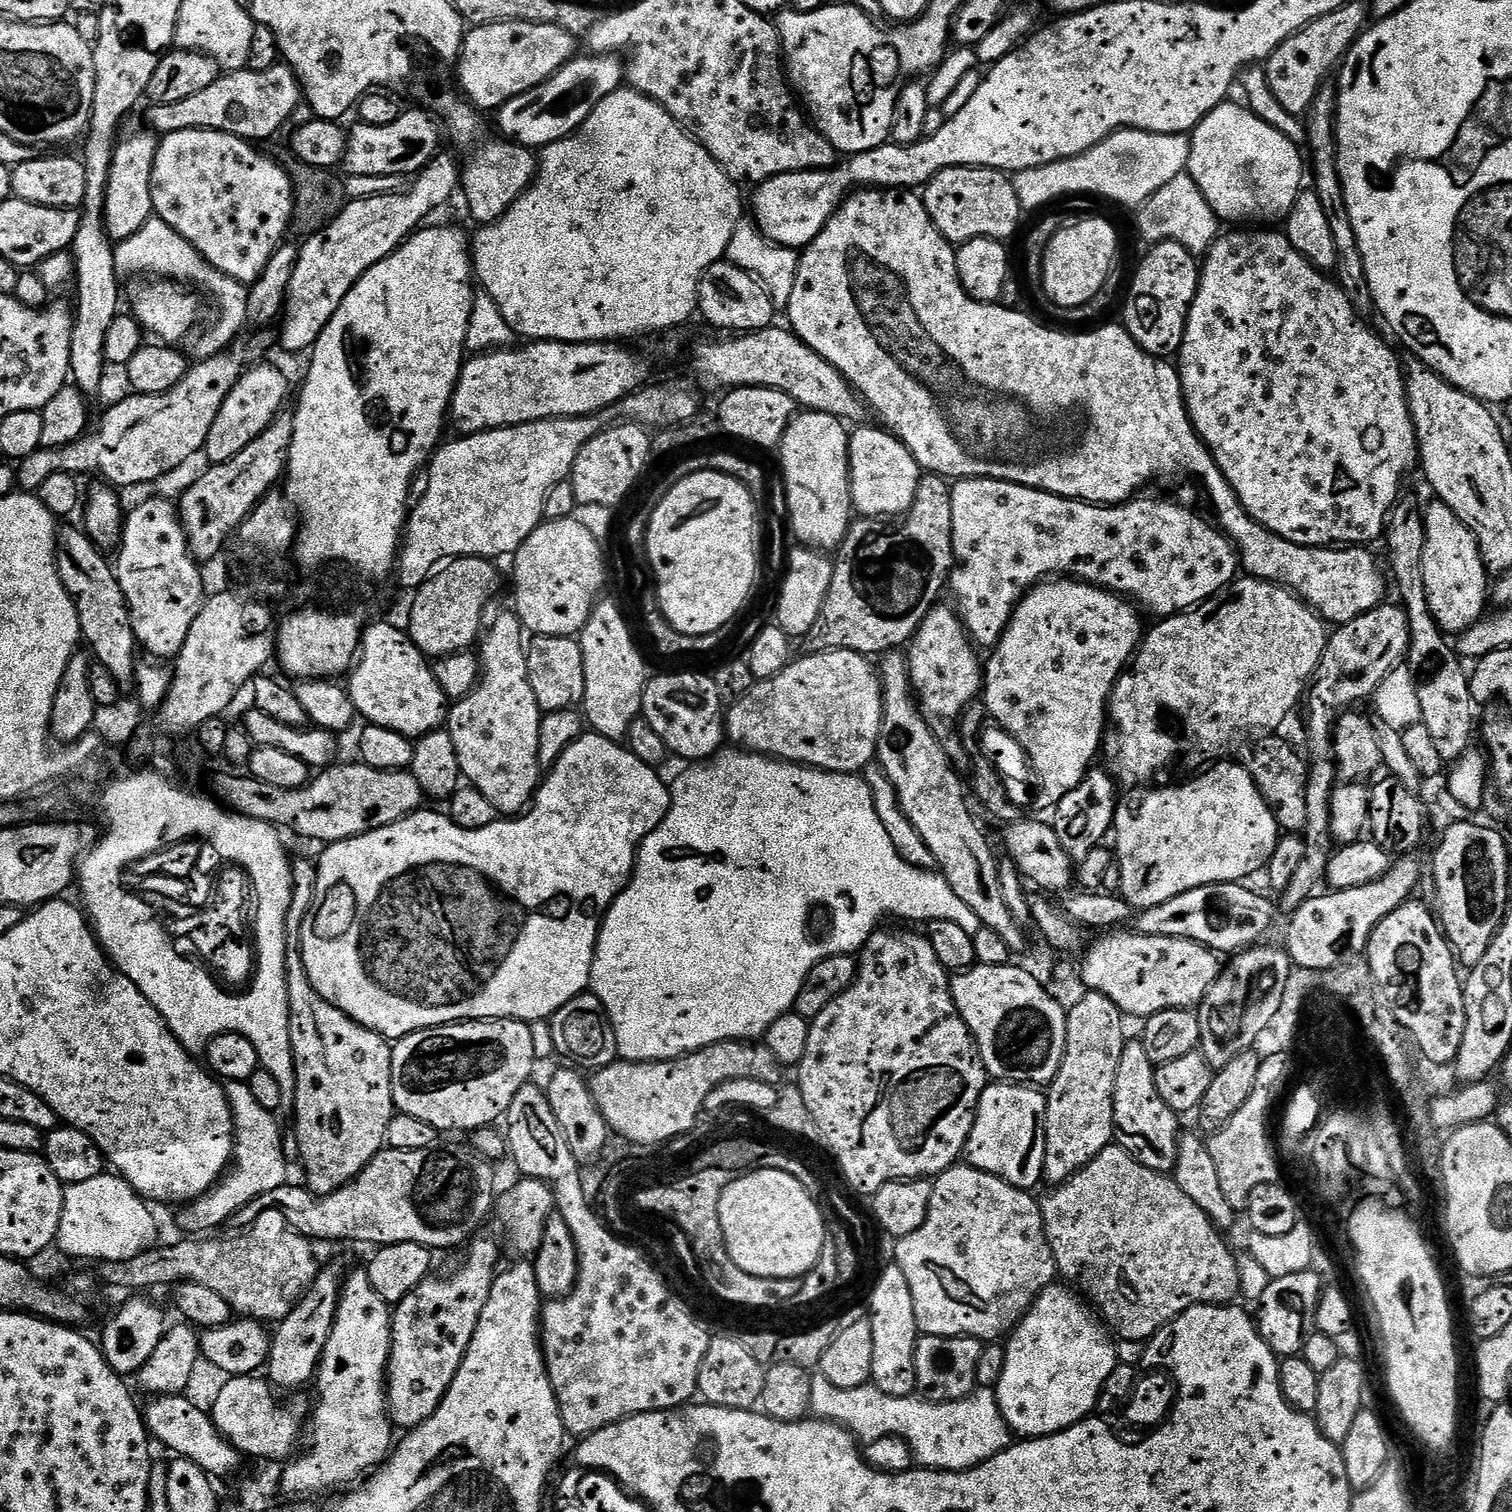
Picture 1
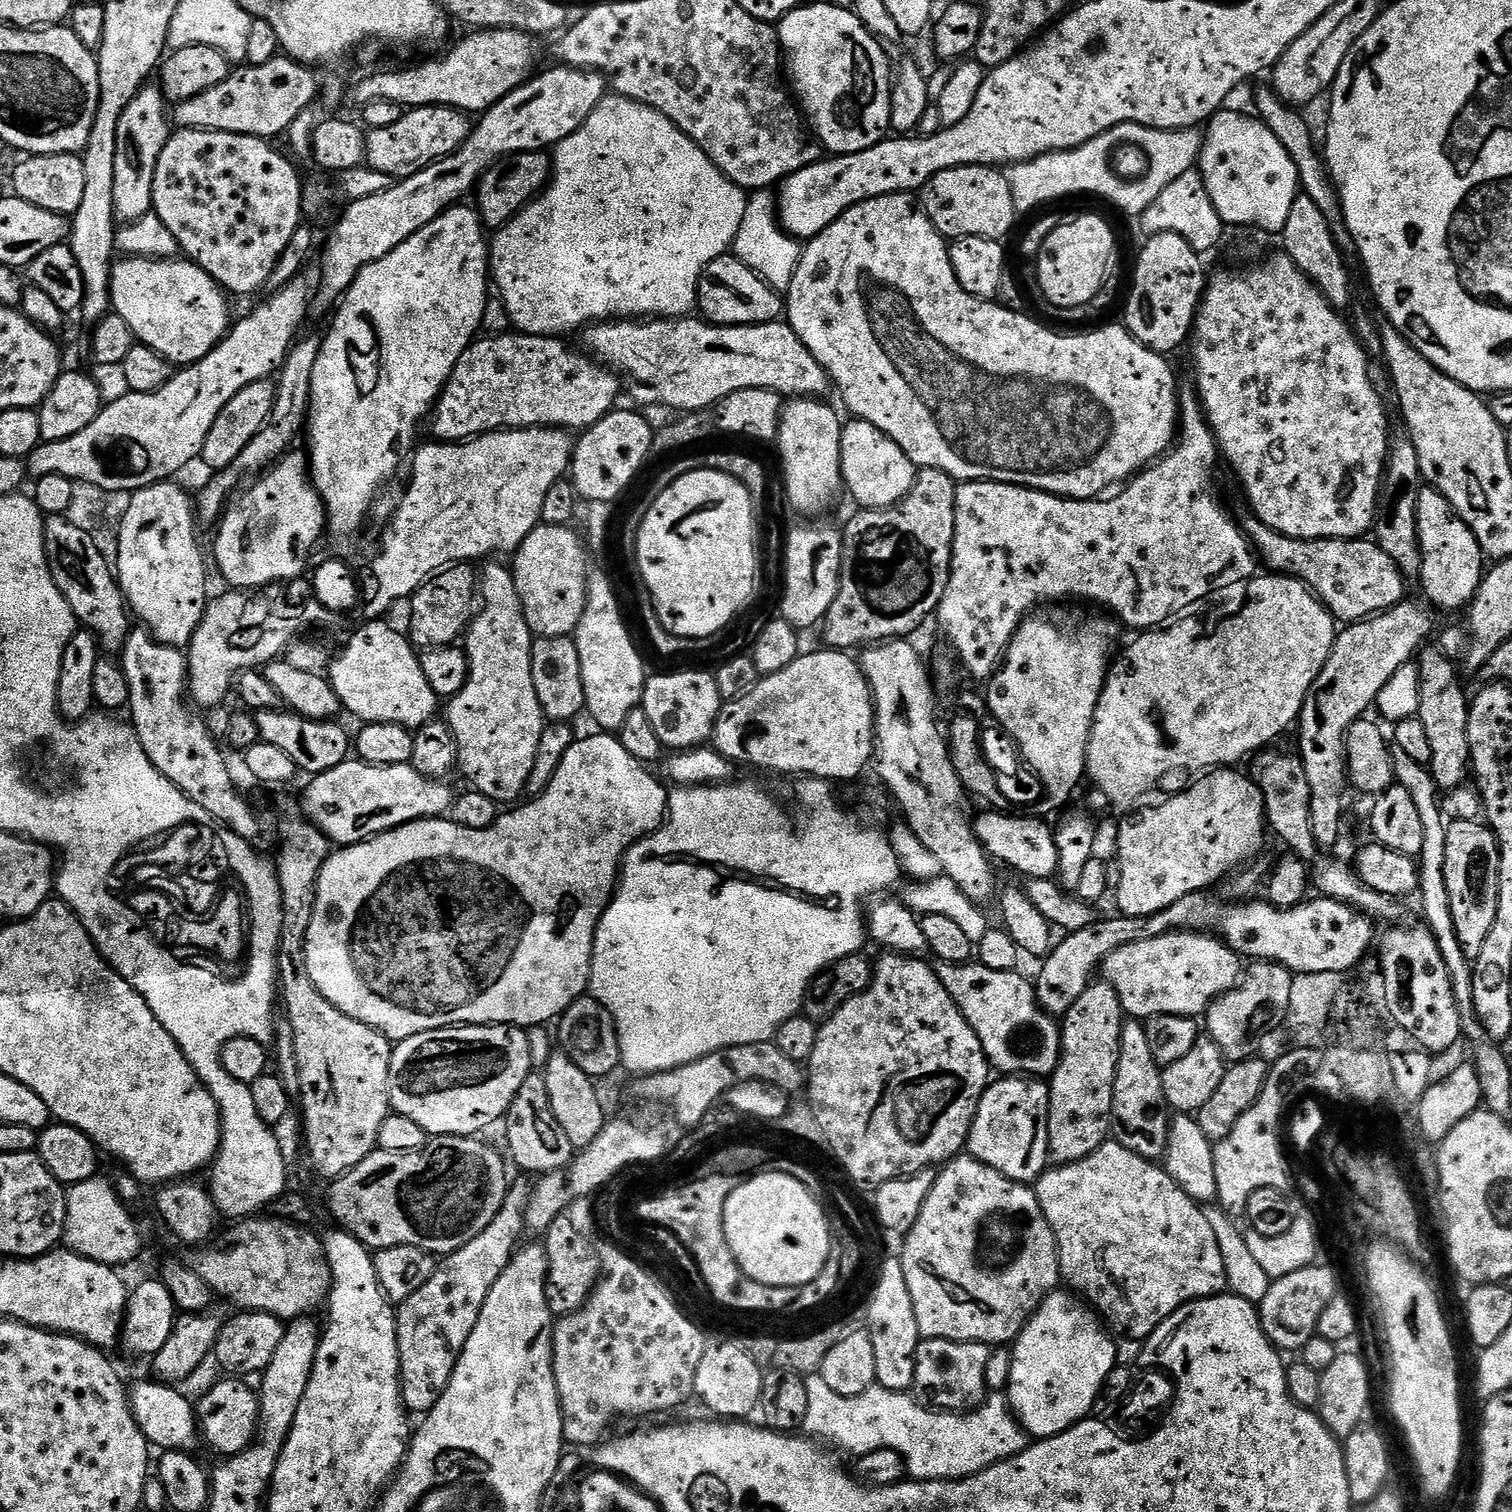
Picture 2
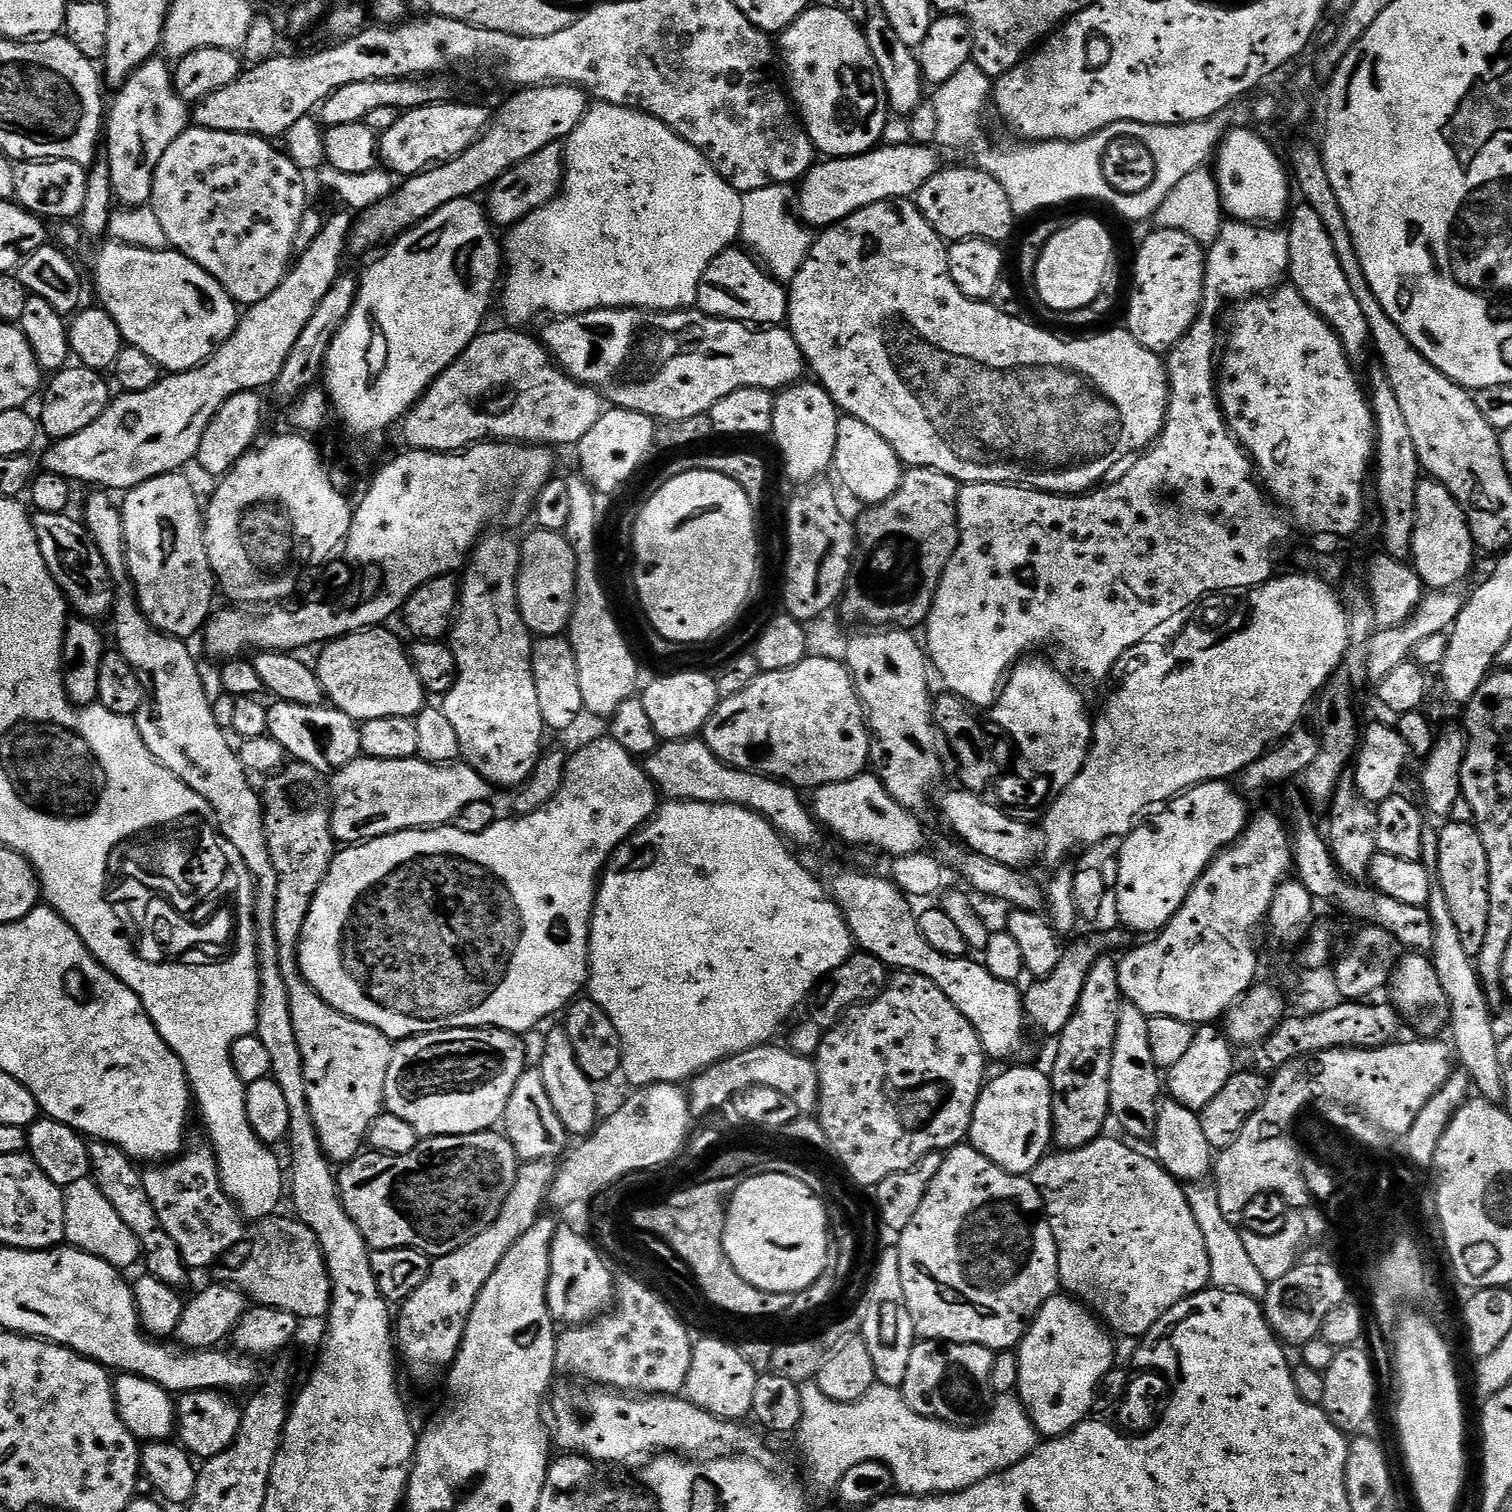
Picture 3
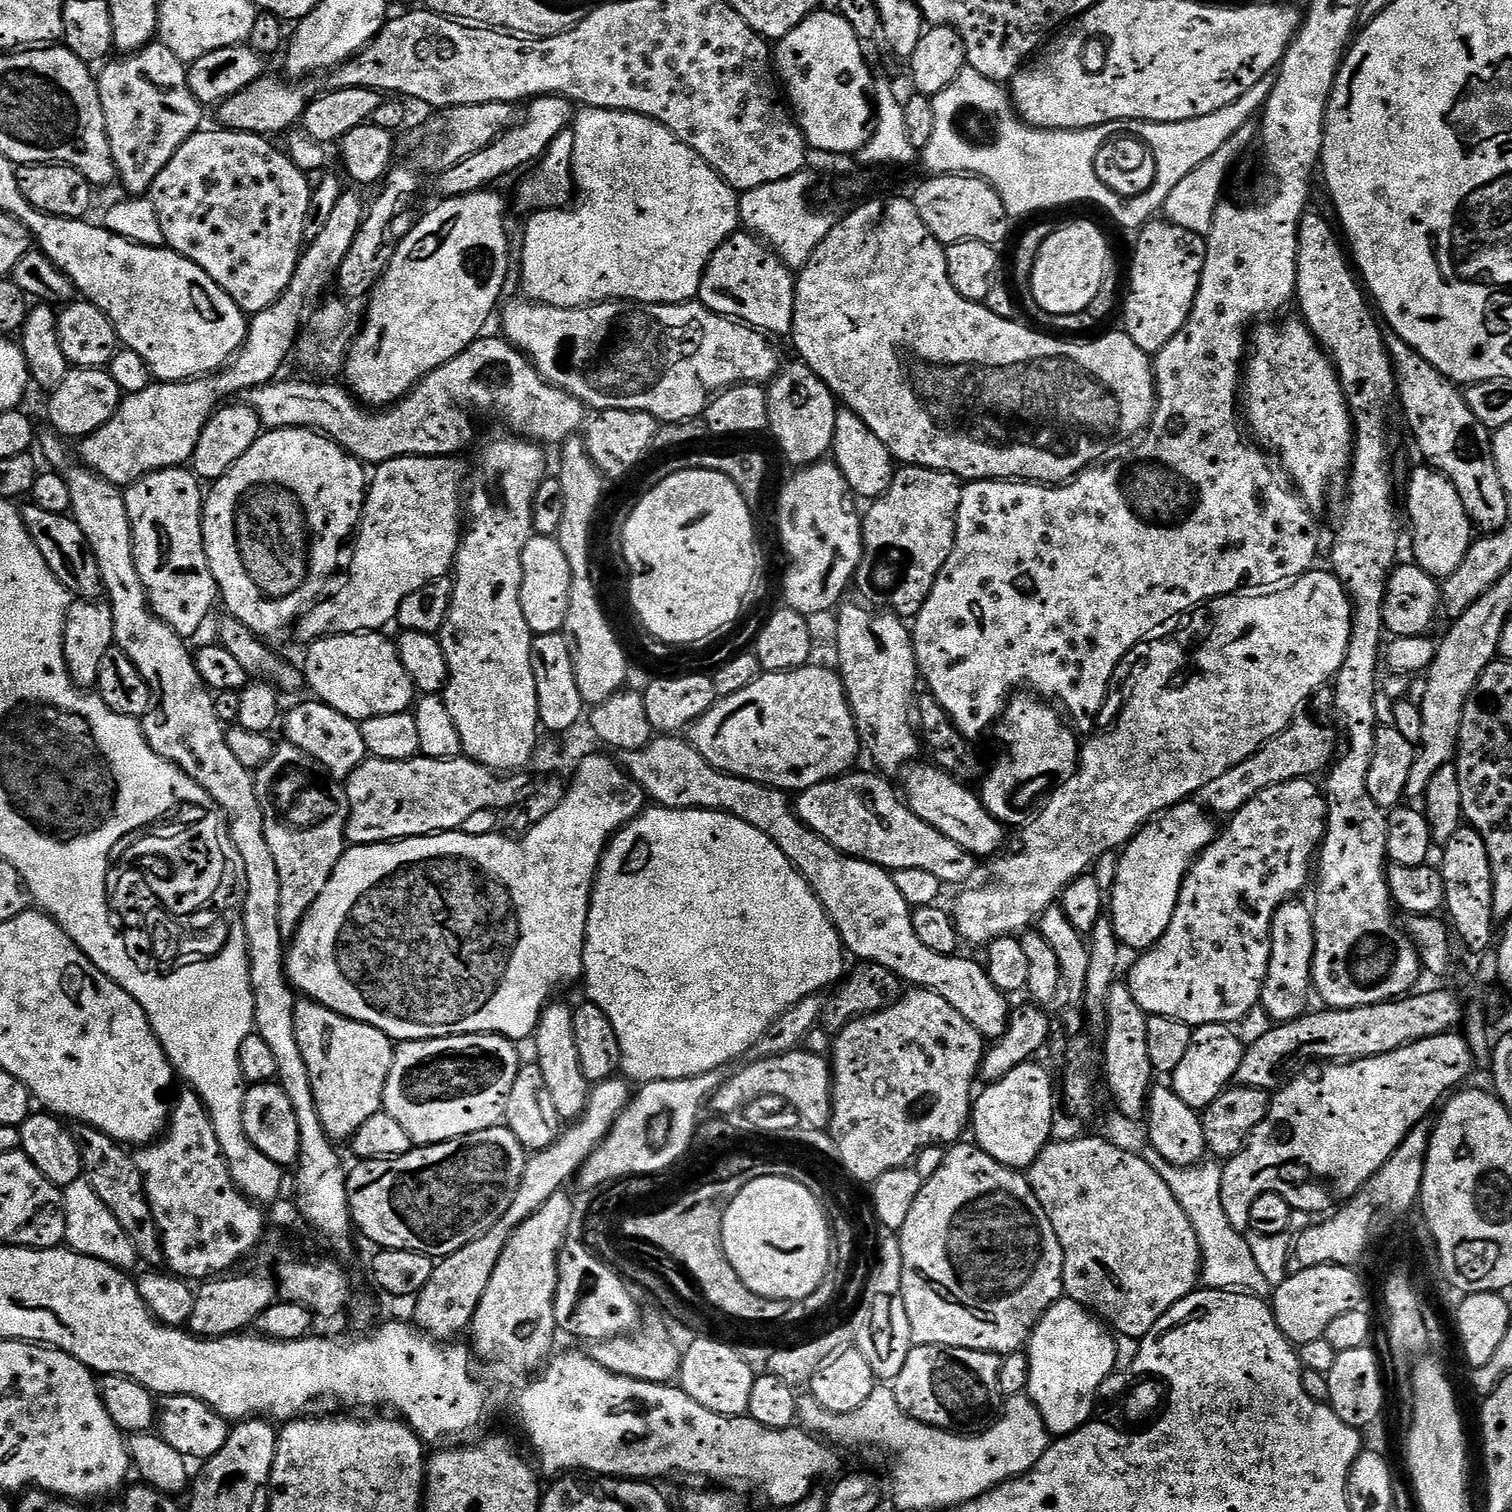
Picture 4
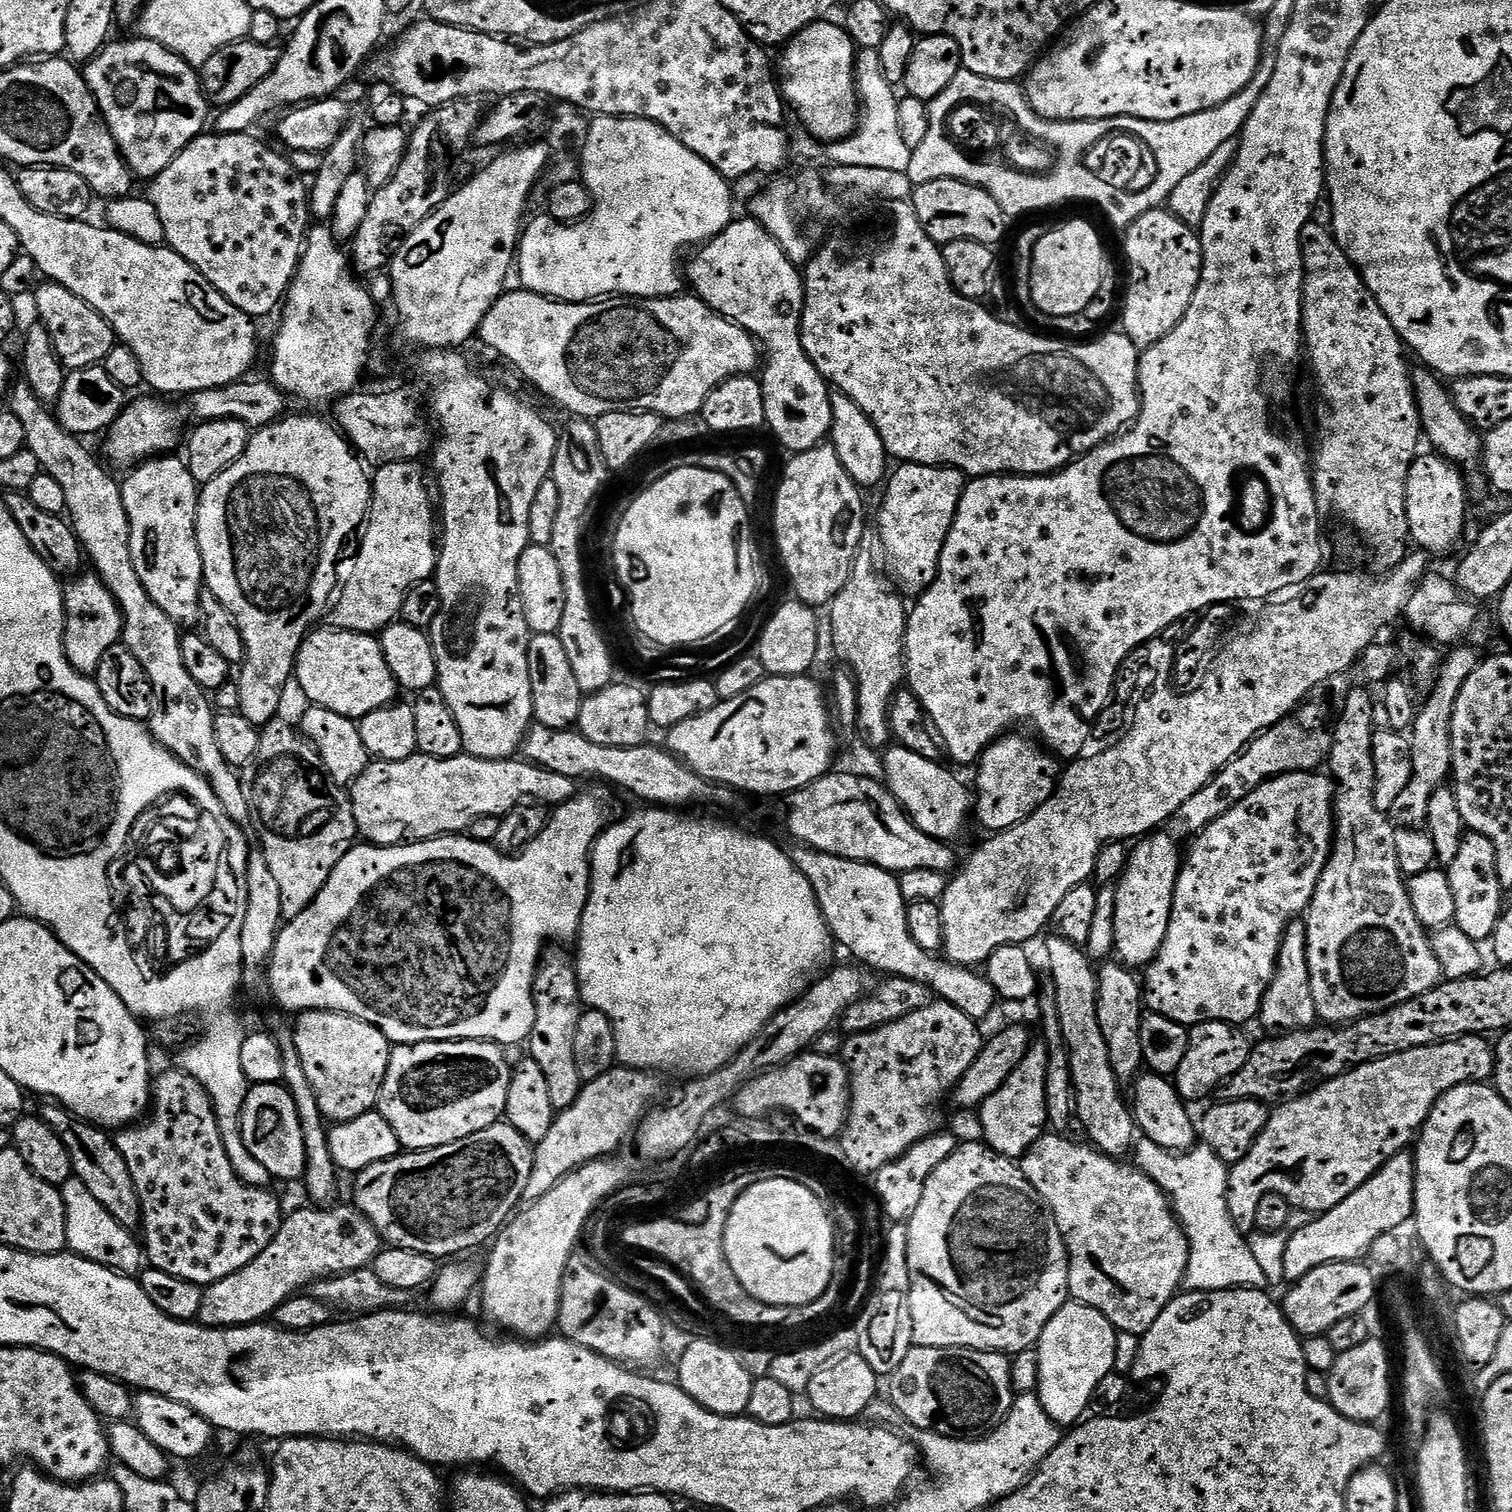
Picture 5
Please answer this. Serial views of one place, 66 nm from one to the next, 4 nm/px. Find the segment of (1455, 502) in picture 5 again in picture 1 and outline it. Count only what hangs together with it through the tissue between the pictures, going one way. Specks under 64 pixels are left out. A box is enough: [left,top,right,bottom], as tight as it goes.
[1420,502,1490,634]

